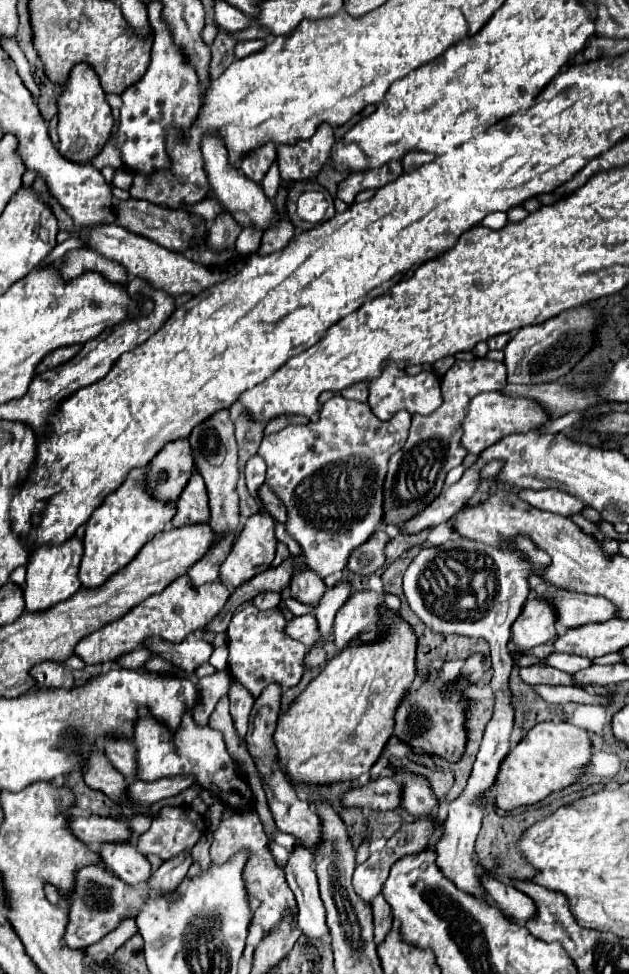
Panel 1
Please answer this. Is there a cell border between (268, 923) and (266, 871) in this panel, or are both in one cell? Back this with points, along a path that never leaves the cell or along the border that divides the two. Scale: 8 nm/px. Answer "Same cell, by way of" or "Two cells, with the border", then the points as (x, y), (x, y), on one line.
Same cell, by way of (276, 909), (266, 897)

